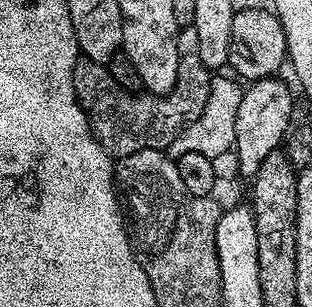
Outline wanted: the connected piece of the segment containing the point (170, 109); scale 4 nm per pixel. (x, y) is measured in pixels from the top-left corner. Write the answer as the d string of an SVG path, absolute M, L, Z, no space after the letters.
M193 26L181 27L178 31L178 79L174 89L165 96L142 96L146 98L133 98L112 75L106 71L107 67L100 62L93 62L92 59L79 57L74 69L74 91L82 109L86 111L87 118L90 119L90 128L94 132L94 137L98 139L100 145L111 154L128 155L141 150L166 150L170 141L179 134L181 130L191 126L204 112L204 104L208 104L208 92L212 81L211 71L200 60L198 49L196 48L196 36Z

